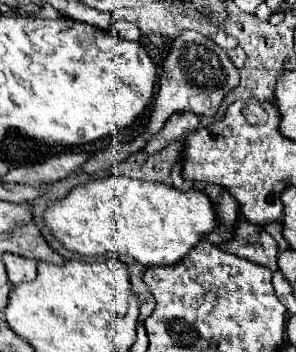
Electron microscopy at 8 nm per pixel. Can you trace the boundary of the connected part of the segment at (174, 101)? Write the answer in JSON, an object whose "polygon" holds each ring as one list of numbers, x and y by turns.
{"polygon":[[181,31,173,43,171,51,163,63,159,75,159,91,155,97,153,111,149,115,149,123,145,127,147,135,155,135,163,129,165,121,179,111,191,111,197,117,213,117,219,109,223,97,239,83,239,71,229,61,225,49,213,43,213,39,197,33,197,31]]}

